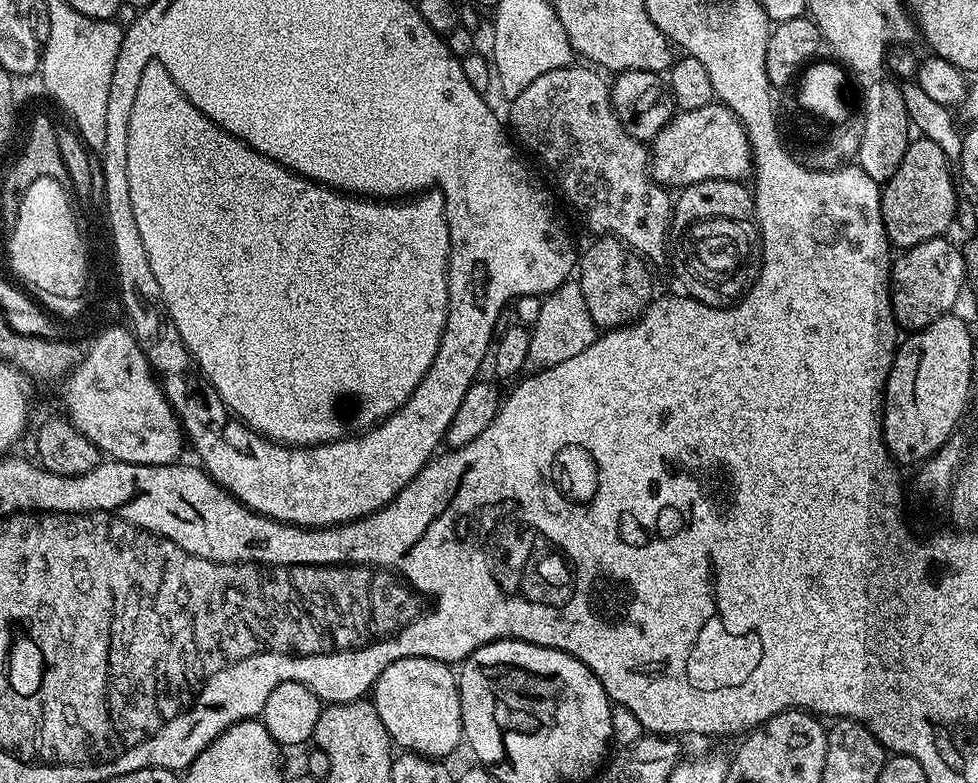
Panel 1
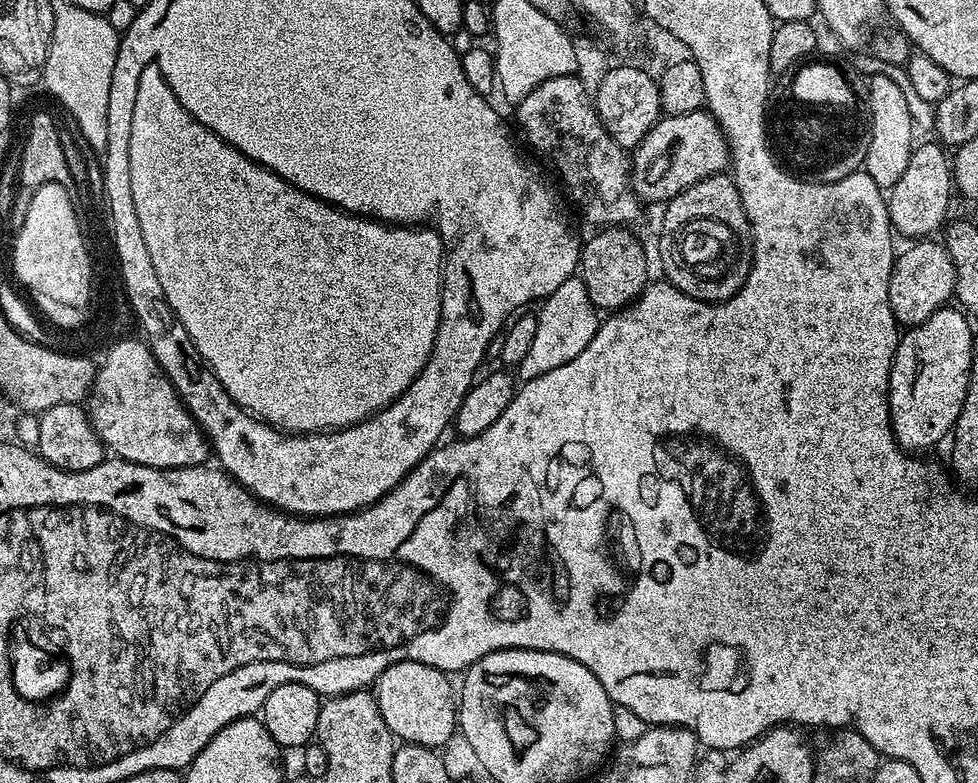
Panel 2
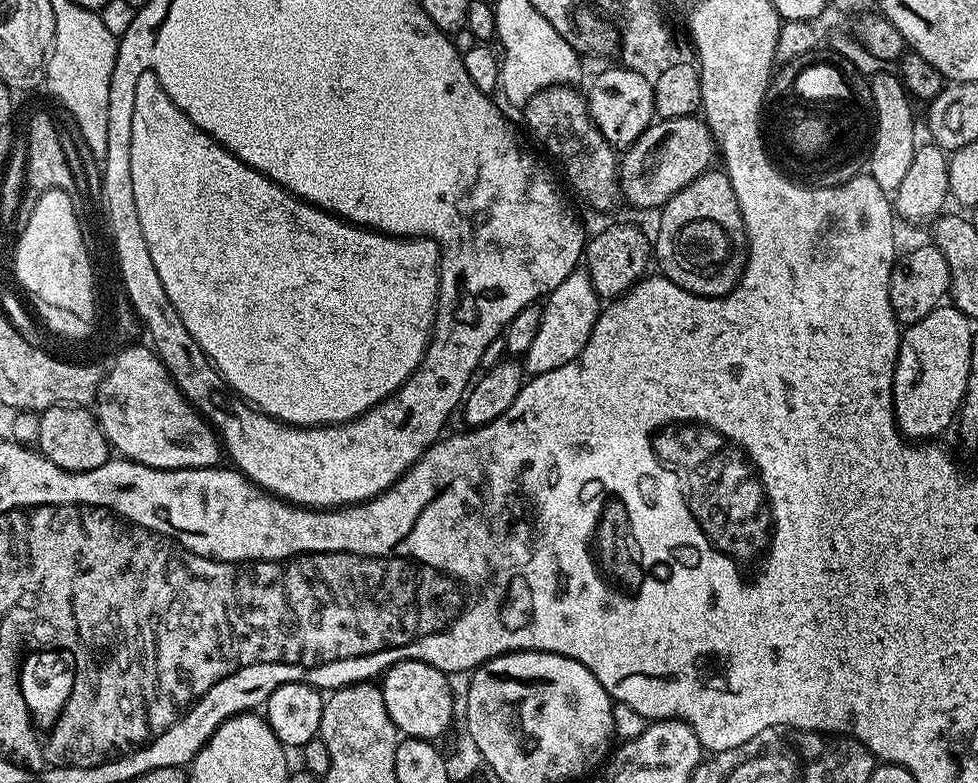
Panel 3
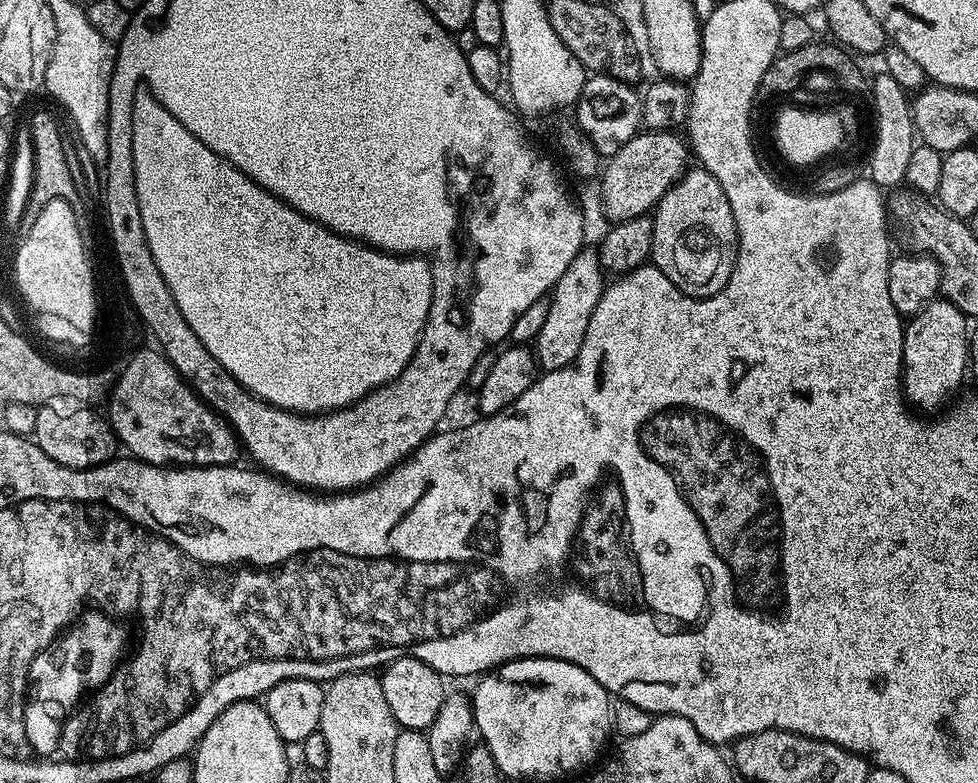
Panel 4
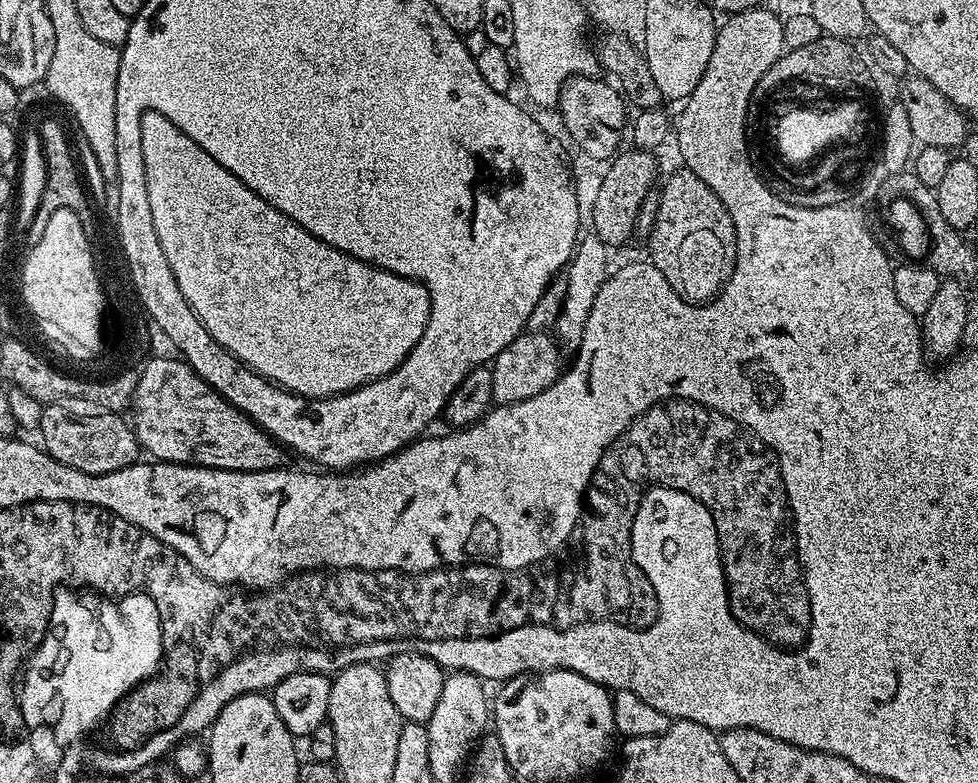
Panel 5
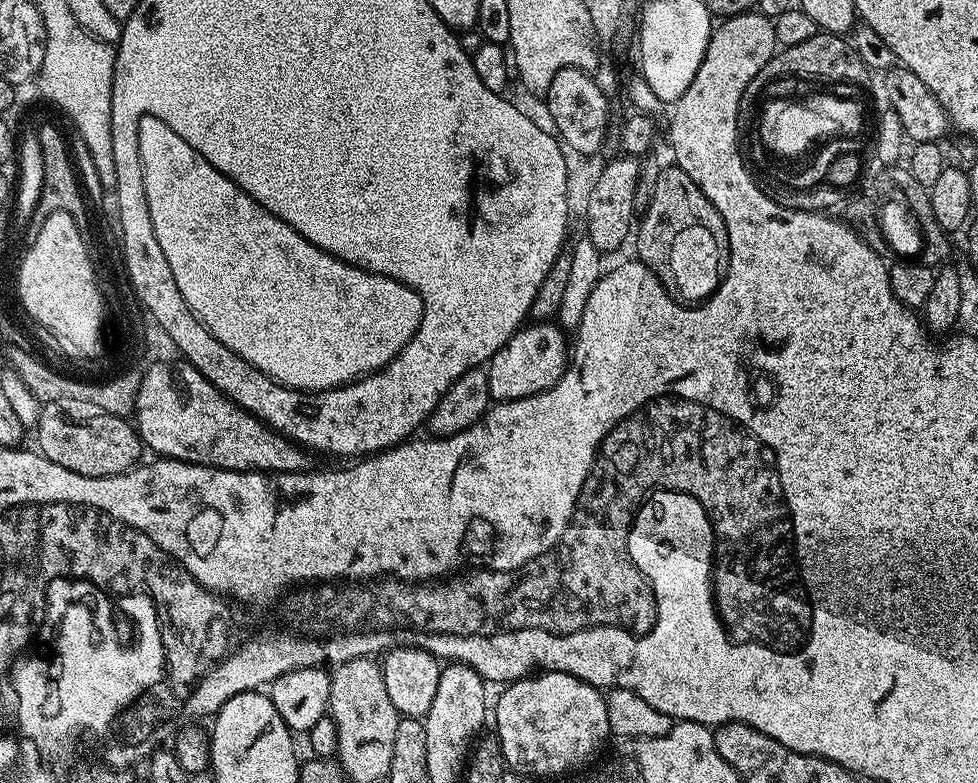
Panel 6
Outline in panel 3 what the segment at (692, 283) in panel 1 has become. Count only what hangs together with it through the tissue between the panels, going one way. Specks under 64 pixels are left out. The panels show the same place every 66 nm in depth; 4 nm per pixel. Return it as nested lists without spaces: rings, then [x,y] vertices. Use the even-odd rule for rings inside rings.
[[[705,170],[692,180],[685,188],[678,190],[663,208],[659,209],[660,229],[654,232],[654,260],[660,263],[659,271],[667,280],[674,281],[682,290],[692,292],[695,296],[724,296],[736,286],[740,273],[744,270],[746,256],[746,237],[744,223],[734,198],[734,192],[723,171]]]

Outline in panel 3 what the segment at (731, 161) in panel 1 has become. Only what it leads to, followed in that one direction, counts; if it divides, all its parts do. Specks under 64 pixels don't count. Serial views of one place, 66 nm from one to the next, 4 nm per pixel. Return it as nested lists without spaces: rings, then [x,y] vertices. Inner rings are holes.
[[[692,116],[677,120],[661,120],[648,128],[630,145],[618,160],[618,192],[636,208],[659,210],[678,190],[682,190],[709,167],[707,150],[709,141],[705,133],[696,129]]]

